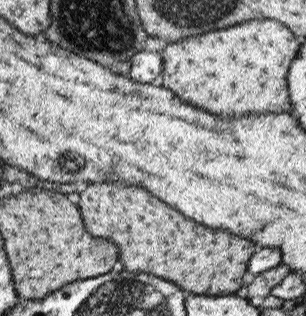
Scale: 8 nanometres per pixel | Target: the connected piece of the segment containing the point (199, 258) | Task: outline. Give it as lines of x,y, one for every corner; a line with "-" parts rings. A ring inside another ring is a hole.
113,182
89,184
79,194
77,206
85,230
91,236
111,240
119,248
123,270
163,276
191,294
213,296
237,292
255,248
251,240
195,224
139,186

